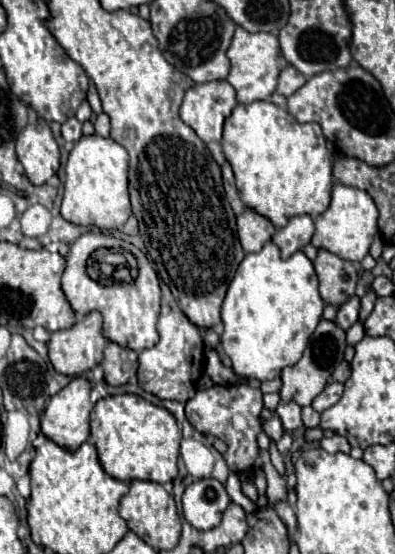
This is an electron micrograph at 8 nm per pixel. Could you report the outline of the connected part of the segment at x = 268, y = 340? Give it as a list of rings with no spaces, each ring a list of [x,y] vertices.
[[[268,241],[258,253],[248,253],[238,265],[220,309],[224,323],[220,345],[230,357],[234,373],[244,379],[276,379],[284,367],[302,357],[322,317],[322,307],[314,265],[302,251],[282,259],[278,247]]]

